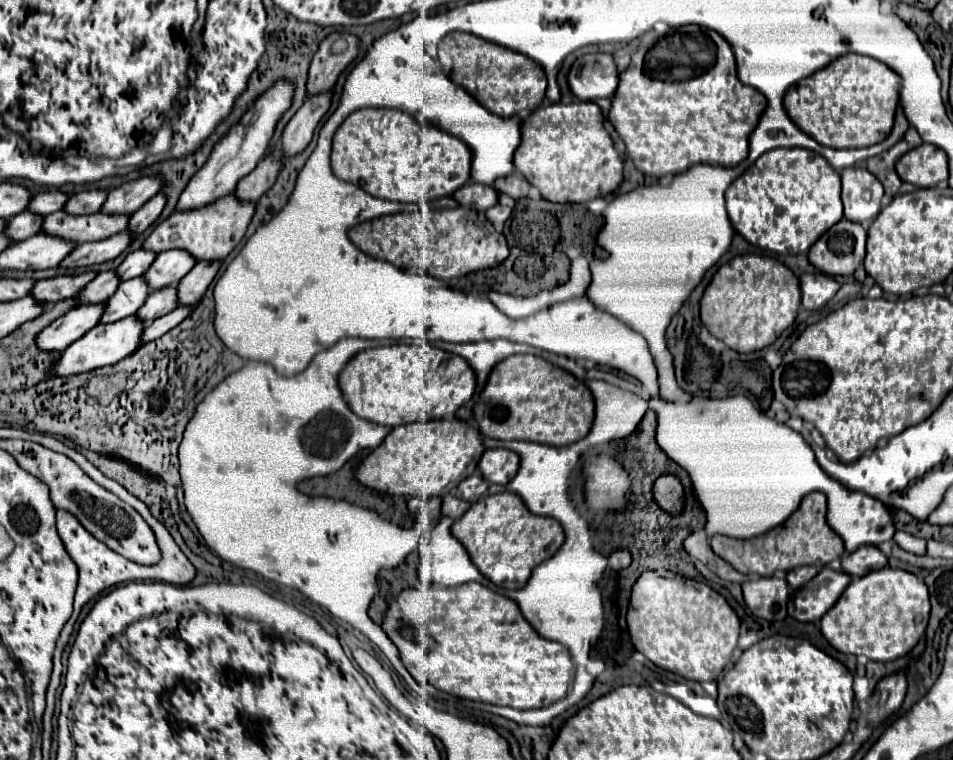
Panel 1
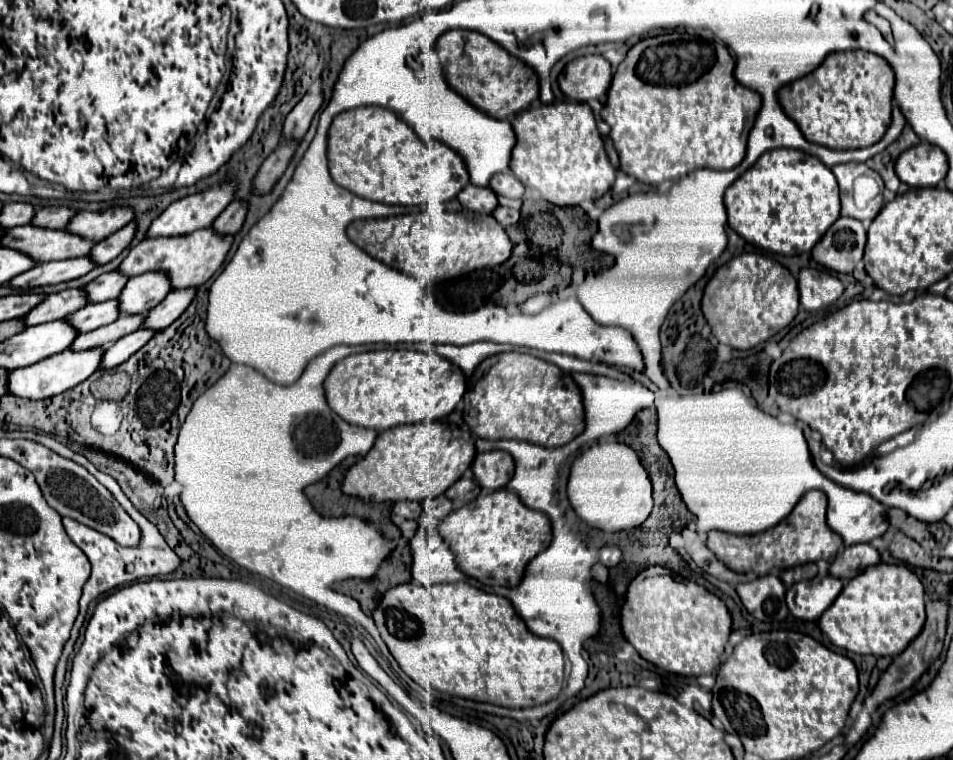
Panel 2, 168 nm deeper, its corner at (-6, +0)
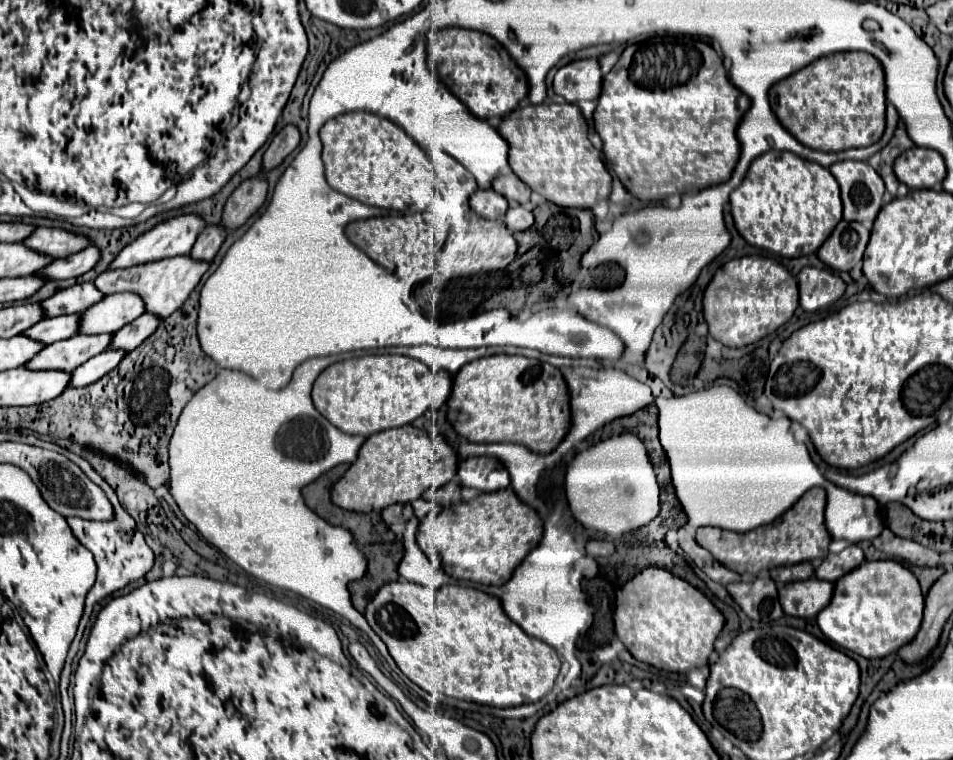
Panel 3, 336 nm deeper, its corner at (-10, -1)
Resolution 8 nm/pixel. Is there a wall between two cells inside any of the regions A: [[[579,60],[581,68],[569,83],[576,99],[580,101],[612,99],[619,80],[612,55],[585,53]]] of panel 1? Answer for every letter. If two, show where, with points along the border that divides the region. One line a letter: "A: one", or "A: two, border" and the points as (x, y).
A: one

